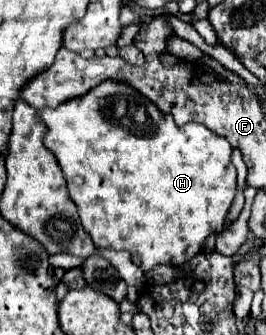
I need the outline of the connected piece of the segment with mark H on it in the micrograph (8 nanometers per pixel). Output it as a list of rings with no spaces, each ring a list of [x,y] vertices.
[[[105,79],[99,85],[95,85],[93,89],[89,89],[89,93],[69,99],[65,101],[65,105],[59,105],[55,109],[41,109],[39,111],[39,119],[43,121],[43,125],[47,127],[45,133],[45,147],[55,155],[57,163],[61,165],[63,177],[67,181],[67,191],[69,197],[73,199],[73,203],[77,205],[81,223],[85,227],[85,231],[89,233],[89,237],[93,239],[93,245],[99,249],[115,249],[115,251],[129,251],[133,257],[133,263],[139,265],[145,273],[149,269],[153,269],[159,263],[165,265],[181,265],[185,261],[189,261],[189,257],[193,257],[193,253],[199,253],[203,249],[203,241],[209,233],[217,231],[221,233],[227,225],[225,225],[225,215],[233,203],[235,197],[235,179],[237,179],[237,171],[231,163],[231,145],[225,137],[213,133],[211,129],[207,129],[201,123],[185,123],[185,125],[177,125],[173,121],[171,115],[161,113],[147,97],[143,97],[137,89],[133,89],[131,85],[127,85],[125,81],[117,81],[117,79]]]

